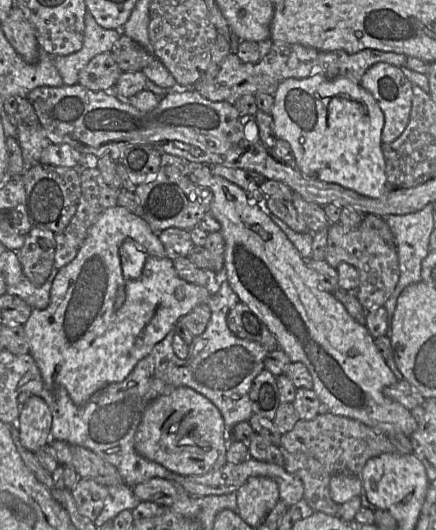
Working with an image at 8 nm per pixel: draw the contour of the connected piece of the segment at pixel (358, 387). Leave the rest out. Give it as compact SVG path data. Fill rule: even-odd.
M177 157L172 158L172 161L194 184L212 191L209 212L220 223L220 232L225 240L226 280L240 302L248 305L266 324L275 336L279 349L285 352L291 362L301 362L307 367L313 381L312 390L328 408L328 413L360 421L375 430L410 437L419 424L407 408L384 395L384 389L394 385L398 379L387 366L366 326L358 323L332 293L323 289L322 276L307 266L299 251L268 215L256 204L249 204L245 190L214 175L209 165Z

